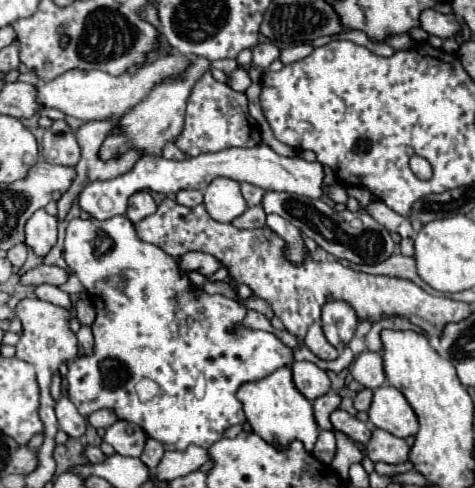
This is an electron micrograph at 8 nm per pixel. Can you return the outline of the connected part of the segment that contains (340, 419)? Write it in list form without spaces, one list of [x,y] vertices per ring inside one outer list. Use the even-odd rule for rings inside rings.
[[[344,409],[332,411],[330,423],[332,423],[334,431],[342,431],[342,433],[348,435],[352,441],[368,443],[368,439],[370,439],[370,427],[368,427],[366,423],[362,423],[360,419],[352,417],[350,413],[346,413]]]

